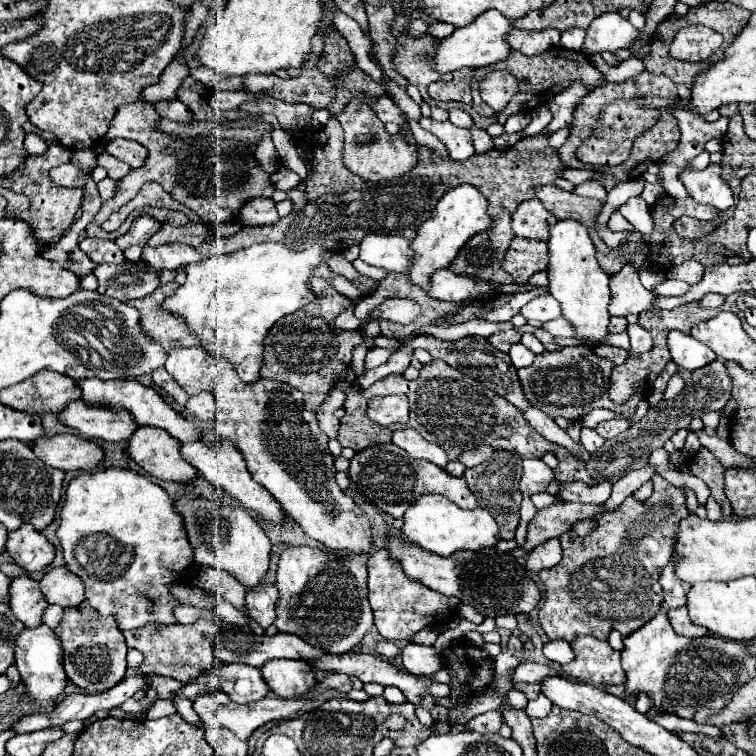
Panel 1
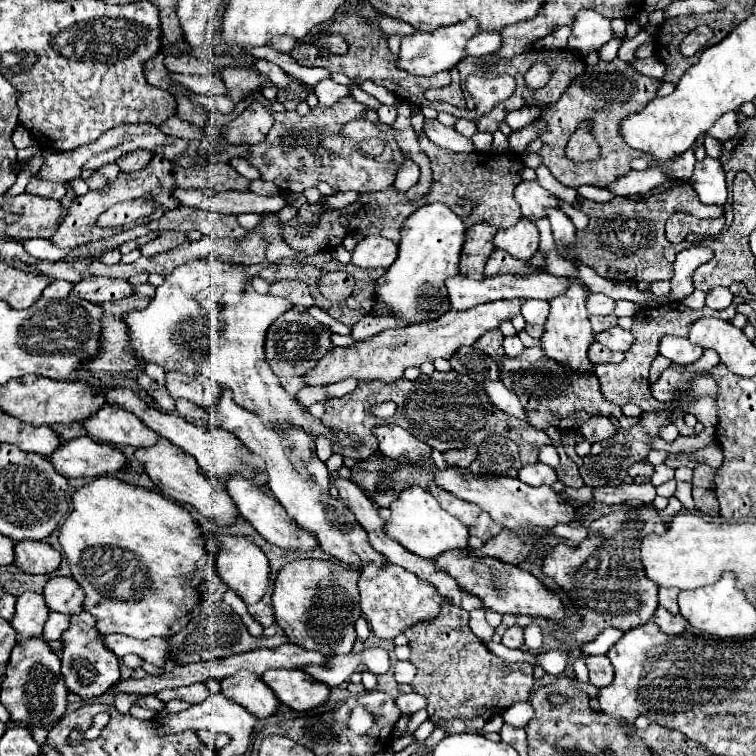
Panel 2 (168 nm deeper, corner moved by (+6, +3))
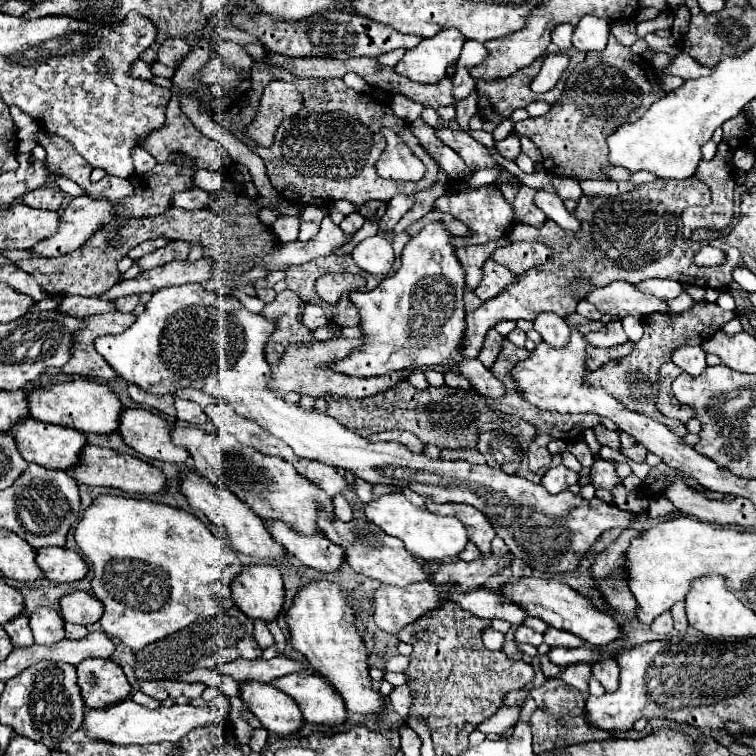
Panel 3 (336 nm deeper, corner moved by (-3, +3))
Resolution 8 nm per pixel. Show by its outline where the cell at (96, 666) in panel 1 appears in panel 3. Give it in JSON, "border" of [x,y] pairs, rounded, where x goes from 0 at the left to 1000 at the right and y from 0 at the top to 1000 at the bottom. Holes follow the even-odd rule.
{"border":[[[114,870],[103,878],[103,907],[111,931],[130,939],[161,929],[172,915],[172,902],[156,878],[135,870]]]}

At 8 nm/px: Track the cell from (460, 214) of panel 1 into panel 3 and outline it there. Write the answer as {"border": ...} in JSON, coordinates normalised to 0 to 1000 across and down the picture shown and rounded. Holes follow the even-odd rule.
{"border":[[[574,291],[574,294],[563,296],[537,323],[537,328],[532,333],[532,352],[521,365],[508,368],[495,384],[463,389],[463,397],[476,410],[476,418],[479,418],[476,431],[479,431],[481,447],[487,452],[476,463],[471,463],[463,471],[458,471],[455,476],[444,479],[442,489],[455,492],[460,497],[487,500],[487,497],[505,497],[519,489],[534,489],[534,487],[548,487],[548,484],[574,484],[574,481],[587,481],[593,476],[603,476],[606,484],[598,489],[606,489],[611,497],[616,497],[622,503],[622,508],[638,524],[664,526],[664,521],[669,521],[669,513],[664,511],[664,505],[659,505],[659,500],[653,500],[653,495],[632,474],[611,476],[611,471],[606,468],[606,458],[608,458],[608,450],[614,442],[614,397],[611,397],[614,357],[601,336],[603,328],[598,325],[598,317],[601,317],[601,310],[590,302],[590,296],[585,291]]]}

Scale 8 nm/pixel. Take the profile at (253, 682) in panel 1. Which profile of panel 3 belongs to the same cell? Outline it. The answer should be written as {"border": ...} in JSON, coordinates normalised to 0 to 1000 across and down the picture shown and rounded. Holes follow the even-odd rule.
{"border":[[[323,899],[317,902],[317,923],[357,968],[378,974],[392,968],[399,958],[399,942],[392,929],[360,905]]]}

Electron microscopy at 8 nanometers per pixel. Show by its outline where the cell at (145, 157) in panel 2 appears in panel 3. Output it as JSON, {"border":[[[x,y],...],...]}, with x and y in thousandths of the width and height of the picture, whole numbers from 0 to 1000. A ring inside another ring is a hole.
{"border":[[[177,193],[175,198],[175,212],[177,212],[177,225],[180,230],[193,230],[206,220],[204,206],[196,204],[196,198],[190,198],[188,193]]]}

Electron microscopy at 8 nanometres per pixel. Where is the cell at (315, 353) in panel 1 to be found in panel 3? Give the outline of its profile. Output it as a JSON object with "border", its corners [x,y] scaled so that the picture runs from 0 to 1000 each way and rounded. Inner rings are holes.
{"border":[[[373,384],[365,389],[365,397],[352,402],[347,418],[362,418],[365,437],[352,455],[352,476],[368,481],[373,468],[389,455],[413,452],[413,439],[399,429],[402,399],[389,384]]]}

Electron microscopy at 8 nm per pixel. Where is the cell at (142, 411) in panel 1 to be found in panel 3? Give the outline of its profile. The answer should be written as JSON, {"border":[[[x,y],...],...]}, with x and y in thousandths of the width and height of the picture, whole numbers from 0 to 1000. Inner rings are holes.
{"border":[[[228,561],[225,577],[233,590],[241,590],[251,598],[257,608],[257,622],[262,622],[262,627],[283,638],[288,646],[310,651],[320,664],[325,664],[336,675],[339,683],[349,688],[368,685],[384,690],[392,701],[402,706],[415,706],[415,701],[421,701],[421,675],[429,672],[434,680],[439,677],[439,659],[434,659],[413,638],[399,632],[386,614],[376,611],[368,603],[354,603],[341,598],[339,593],[320,590],[310,577],[299,571],[278,574],[267,566]]]}

